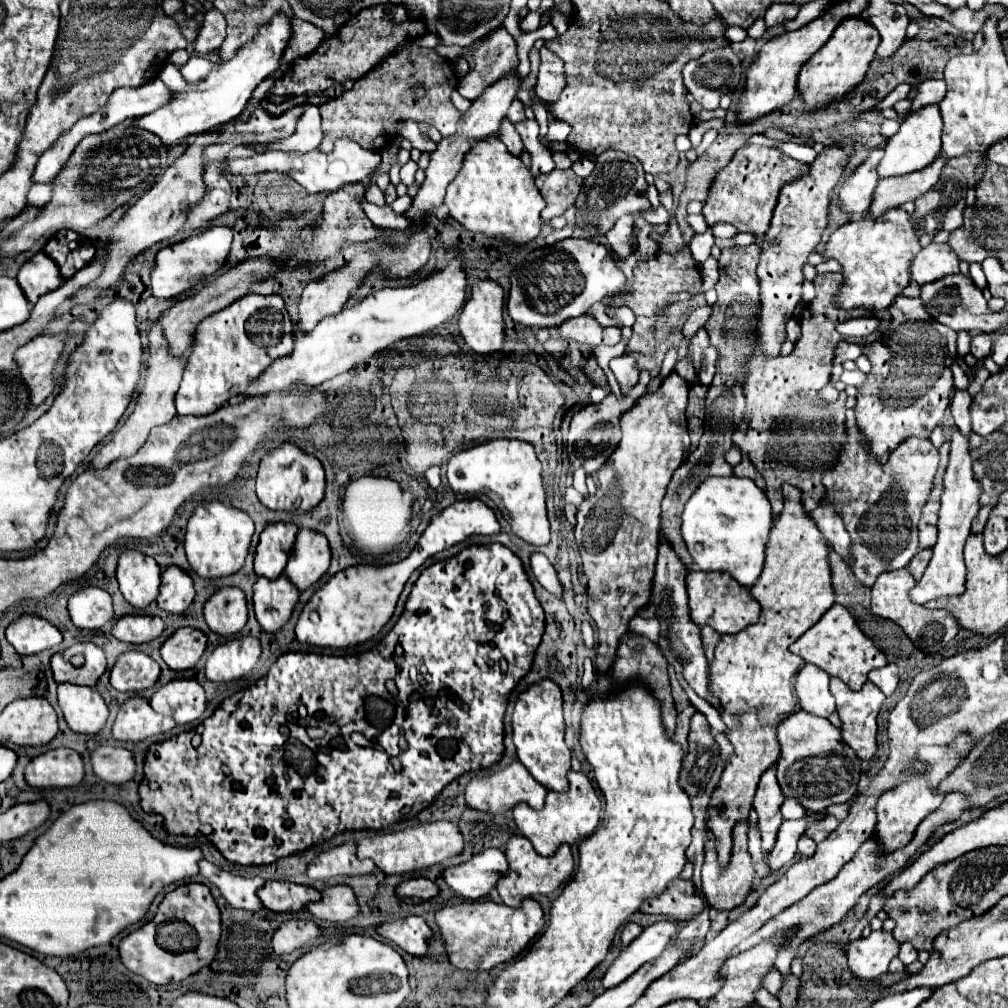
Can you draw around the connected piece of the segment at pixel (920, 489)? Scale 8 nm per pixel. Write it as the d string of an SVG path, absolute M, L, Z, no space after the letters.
M853 409L847 411L845 429L849 433L849 443L843 447L835 467L823 477L827 493L819 505L833 507L843 519L845 529L851 535L851 553L855 553L855 565L851 569L865 587L871 587L877 575L907 567L919 551L917 523L933 489L939 451L929 437L907 437L889 453L887 463L879 463L871 453L867 453L869 445L853 419Z

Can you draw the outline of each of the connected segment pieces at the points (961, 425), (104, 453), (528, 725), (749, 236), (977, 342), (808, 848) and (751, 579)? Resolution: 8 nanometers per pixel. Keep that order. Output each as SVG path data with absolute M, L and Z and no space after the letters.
M955 391L951 399L951 413L955 417L955 427L963 433L971 433L971 403L973 397L967 391Z
M155 321L149 331L149 353L151 353L151 357L149 357L149 365L147 365L145 385L143 385L141 393L137 395L137 403L135 403L133 413L129 415L125 425L115 431L113 439L97 451L97 455L91 461L91 467L107 467L111 461L115 461L119 457L131 457L131 453L135 453L145 443L145 439L153 427L163 425L177 415L175 405L173 405L173 397L177 393L177 387L183 377L187 361L185 361L185 357L175 357L169 353L169 343L167 343L167 337L165 337L159 321Z
M545 679L521 693L513 711L513 743L517 747L519 761L527 767L535 781L539 781L547 791L557 793L569 789L567 773L571 771L571 749L563 739L561 703L561 689L553 681Z
M738 233L734 236L735 245L739 247L748 246L752 243L756 243L757 241L762 242L765 238L765 234L763 235L753 235L752 233Z
M981 333L981 335L977 335L977 337L973 337L971 339L971 355L975 357L975 359L983 359L983 357L987 357L989 353L991 353L991 349L993 349L993 343L991 343L991 335L985 335L985 333Z
M801 835L801 839L799 839L799 845L797 845L797 849L799 849L799 853L803 855L803 857L811 857L813 853L815 853L815 841L811 839L811 837L807 837L807 835Z
M709 477L691 495L683 511L683 541L699 571L723 571L745 587L753 587L765 563L765 547L773 511L765 493L747 477Z

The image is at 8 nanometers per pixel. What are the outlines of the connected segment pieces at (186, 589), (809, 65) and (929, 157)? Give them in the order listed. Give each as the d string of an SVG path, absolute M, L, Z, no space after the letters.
M169 567L169 569L163 571L163 575L161 575L161 593L157 597L159 609L181 615L193 603L193 597L195 597L193 581L183 569Z
M861 17L845 19L837 25L827 45L823 45L799 71L797 87L805 97L809 107L823 107L831 99L841 99L845 93L853 91L865 77L869 63L875 59L875 49L879 45L879 33Z
M925 105L917 111L913 111L899 127L899 131L887 139L885 145L885 157L879 163L879 175L881 177L893 177L893 175L905 175L911 171L919 171L925 165L929 165L941 151L941 113L937 105Z

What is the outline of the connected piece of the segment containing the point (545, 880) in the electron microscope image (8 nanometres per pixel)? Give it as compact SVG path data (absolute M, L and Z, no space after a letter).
M511 837L507 847L505 847L505 853L507 853L507 859L509 859L509 871L507 871L507 877L503 877L503 881L499 881L499 895L503 899L503 903L507 907L519 907L523 899L531 897L531 895L547 895L547 893L553 893L557 887L561 887L573 873L573 855L571 855L571 849L569 845L561 845L553 857L541 857L529 839L525 837Z

